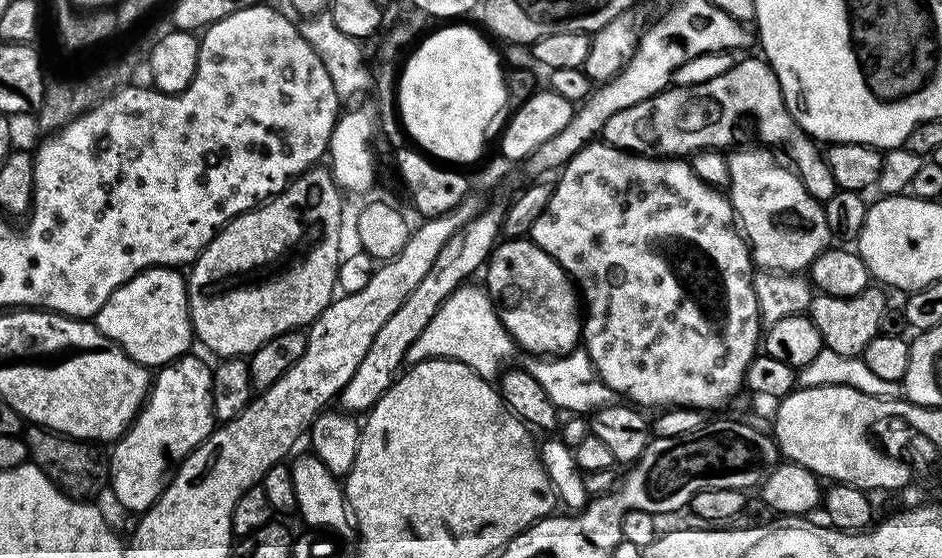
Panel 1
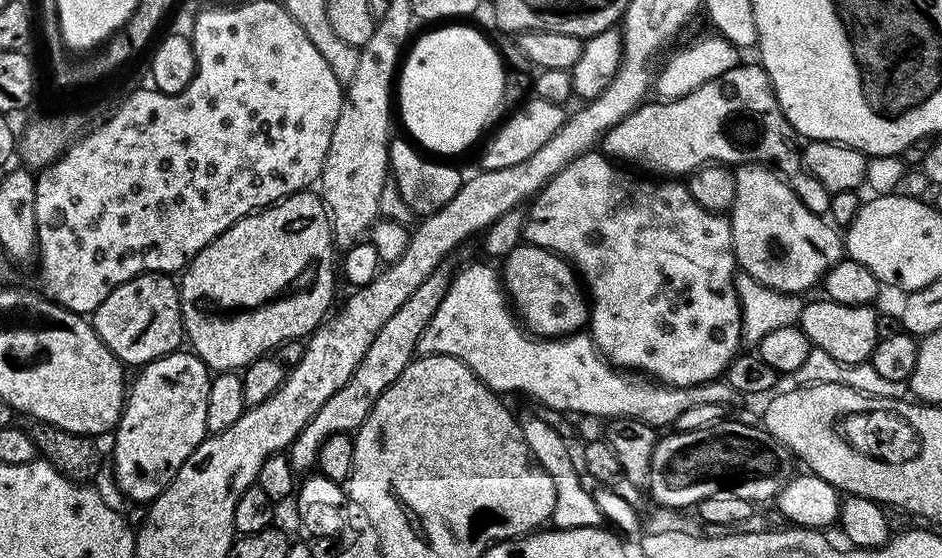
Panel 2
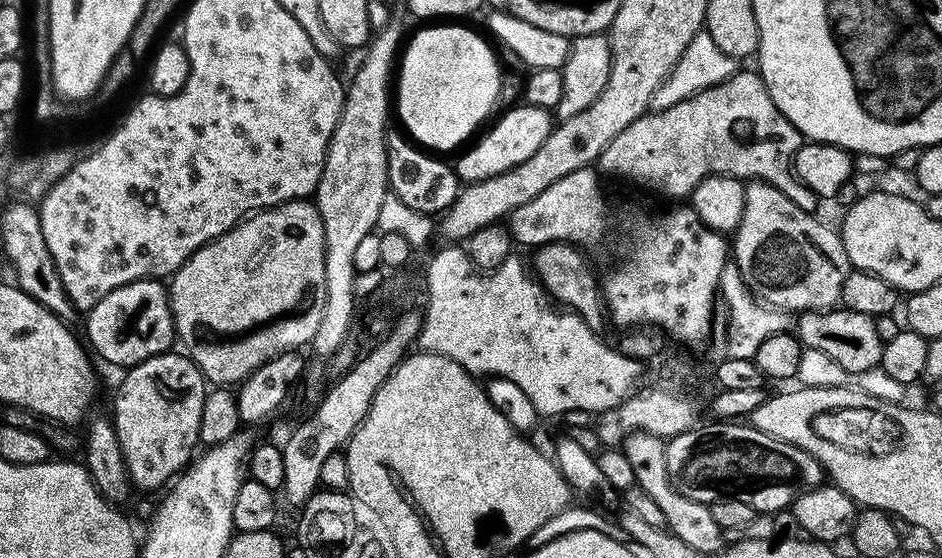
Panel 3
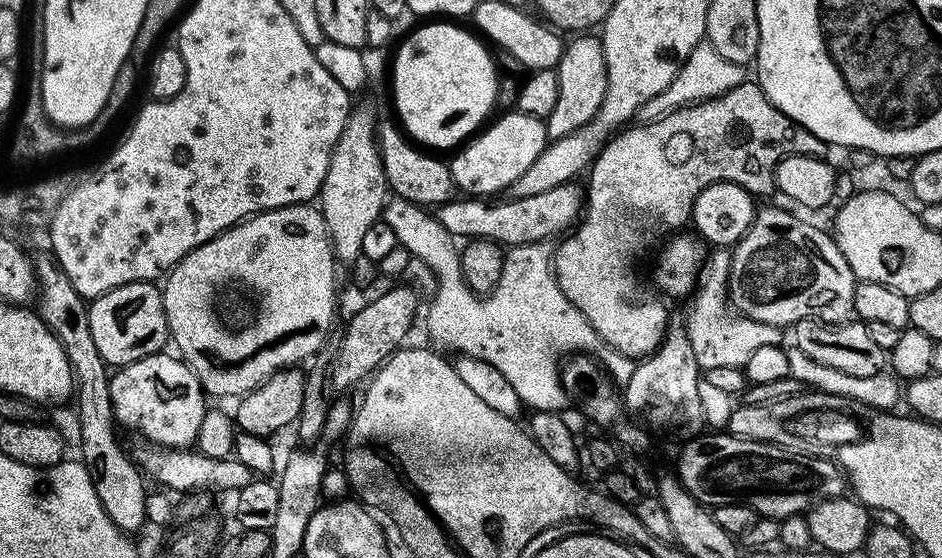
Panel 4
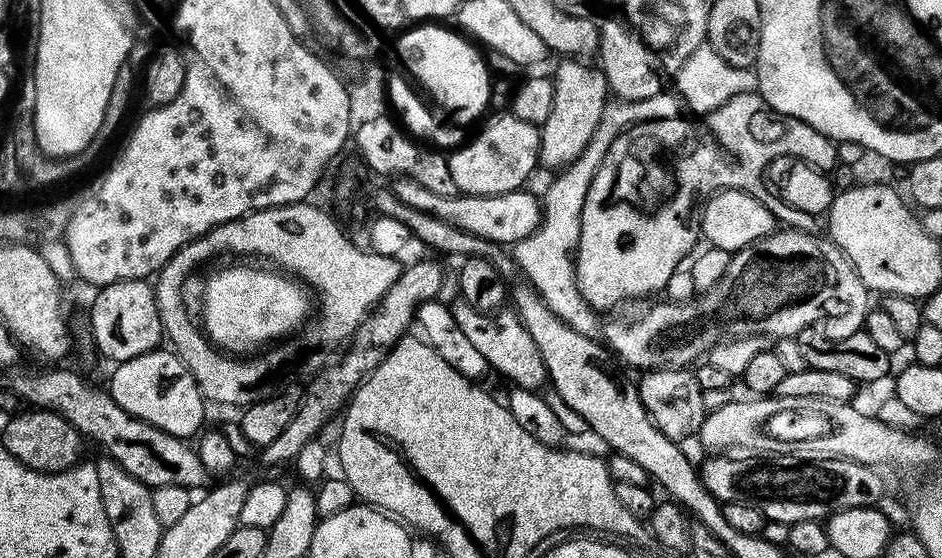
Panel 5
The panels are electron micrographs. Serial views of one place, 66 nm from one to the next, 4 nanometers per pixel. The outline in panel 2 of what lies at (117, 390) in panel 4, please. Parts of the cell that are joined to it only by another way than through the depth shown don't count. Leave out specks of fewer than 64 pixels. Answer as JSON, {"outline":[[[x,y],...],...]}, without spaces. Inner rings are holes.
{"outline":[[[177,350],[168,356],[152,360],[139,369],[136,381],[131,381],[130,391],[124,401],[124,413],[114,429],[116,441],[112,444],[112,472],[120,492],[137,505],[144,506],[170,486],[174,474],[182,470],[182,462],[194,454],[194,450],[209,435],[206,426],[206,398],[210,383],[210,369],[191,350]]]}

